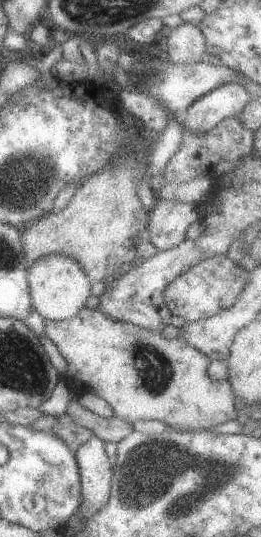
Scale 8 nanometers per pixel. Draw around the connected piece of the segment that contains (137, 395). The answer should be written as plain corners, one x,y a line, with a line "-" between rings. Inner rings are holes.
83,306
75,315
60,320
43,320
44,334
66,361
65,381
73,395
93,394
106,401
114,417
125,423
155,420
173,430
192,432
207,430
225,421
236,419
232,391
227,380
211,381
206,374
208,357
189,344
164,339
158,331
141,329
130,323
118,322
103,315
99,309

